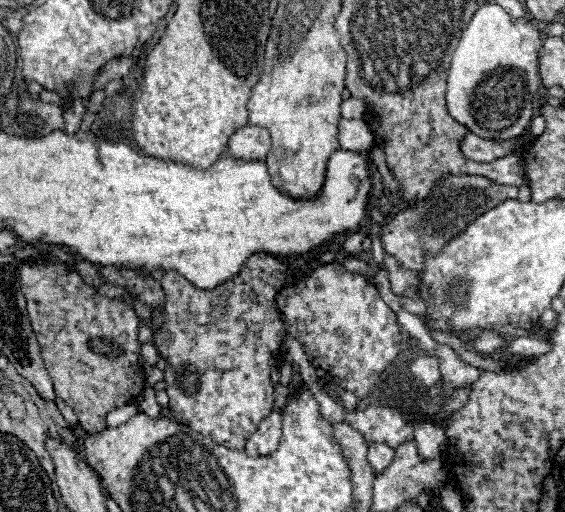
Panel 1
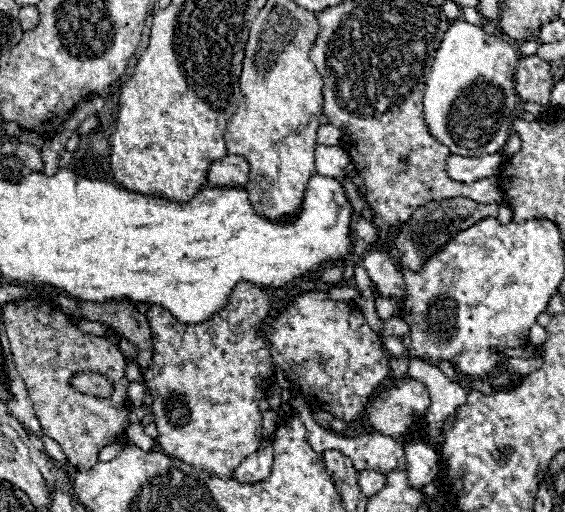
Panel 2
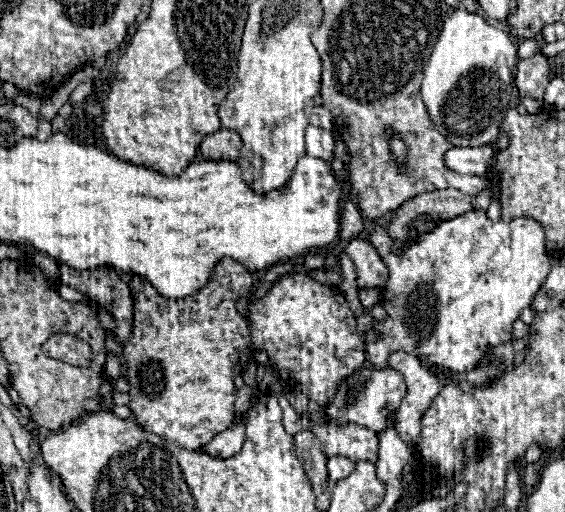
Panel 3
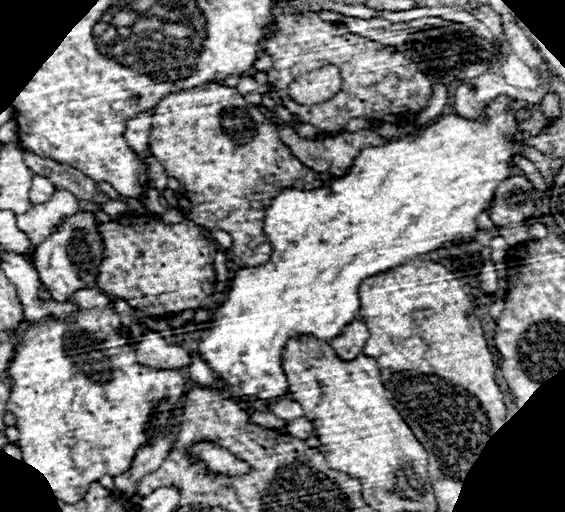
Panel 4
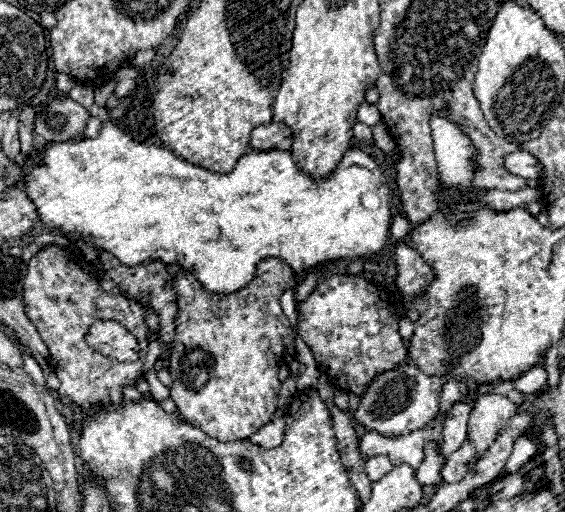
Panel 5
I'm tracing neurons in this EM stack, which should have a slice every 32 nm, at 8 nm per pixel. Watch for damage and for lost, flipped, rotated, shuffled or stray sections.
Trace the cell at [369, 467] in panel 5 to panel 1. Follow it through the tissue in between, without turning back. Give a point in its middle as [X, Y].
[380, 457]

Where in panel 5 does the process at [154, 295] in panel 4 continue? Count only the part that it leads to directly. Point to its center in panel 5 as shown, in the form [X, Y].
[352, 327]

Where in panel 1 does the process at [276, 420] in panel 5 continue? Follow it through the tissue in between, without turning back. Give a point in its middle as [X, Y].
[267, 439]

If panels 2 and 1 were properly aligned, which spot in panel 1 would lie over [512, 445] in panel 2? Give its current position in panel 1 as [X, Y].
[521, 426]

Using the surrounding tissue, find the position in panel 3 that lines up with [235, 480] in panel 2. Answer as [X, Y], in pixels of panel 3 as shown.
[206, 456]

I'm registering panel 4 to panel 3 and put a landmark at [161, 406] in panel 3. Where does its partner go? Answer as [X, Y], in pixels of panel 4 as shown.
[210, 110]

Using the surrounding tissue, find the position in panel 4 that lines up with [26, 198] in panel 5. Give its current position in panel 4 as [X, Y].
[479, 123]

